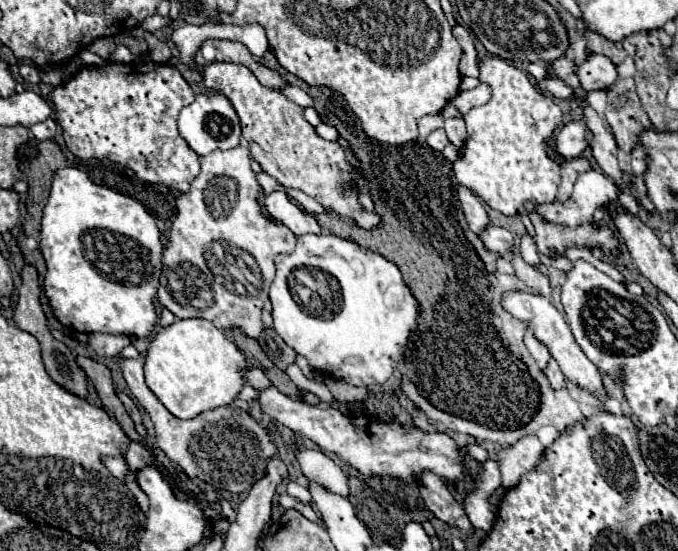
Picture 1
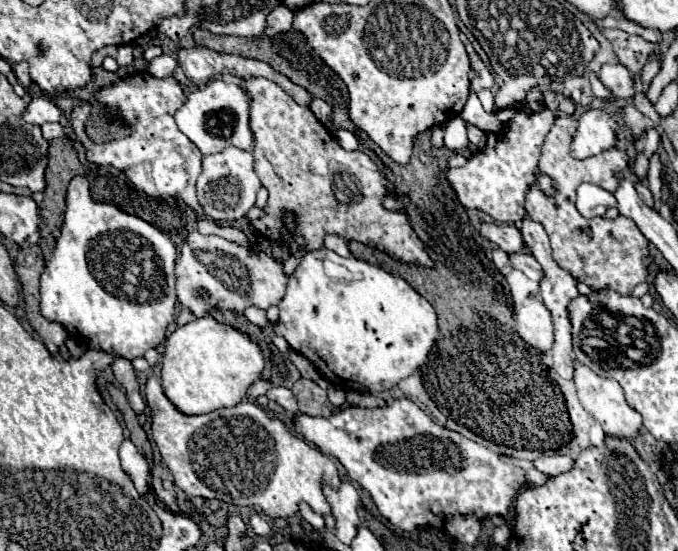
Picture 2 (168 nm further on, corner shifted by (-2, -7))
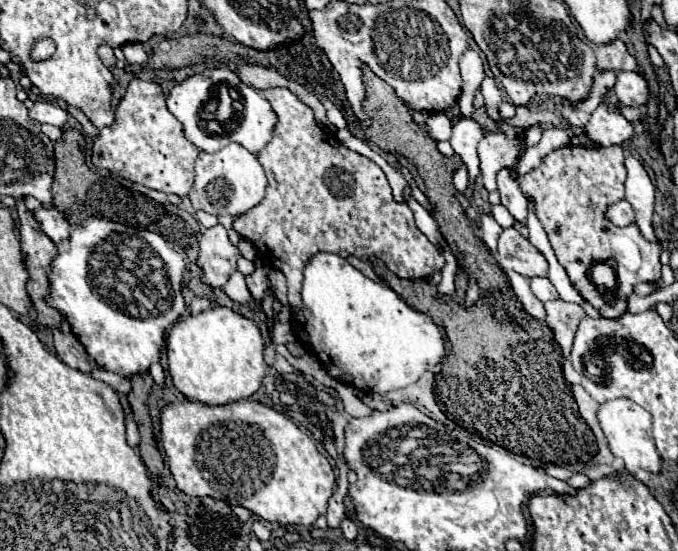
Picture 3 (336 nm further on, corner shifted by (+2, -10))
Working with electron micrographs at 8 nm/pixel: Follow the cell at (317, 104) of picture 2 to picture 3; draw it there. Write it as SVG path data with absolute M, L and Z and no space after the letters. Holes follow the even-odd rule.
M326 104L326 110L328 110L328 120L334 124L334 126L338 126L338 128L346 128L348 124L346 124L346 120L344 120L344 116L342 116L342 112L334 106L334 104Z

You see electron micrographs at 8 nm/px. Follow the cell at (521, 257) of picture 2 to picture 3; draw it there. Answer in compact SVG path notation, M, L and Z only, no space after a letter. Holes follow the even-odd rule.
M532 278L530 284L532 284L532 292L534 292L542 302L548 302L548 300L556 300L556 298L558 298L558 292L556 292L556 288L550 284L548 278Z

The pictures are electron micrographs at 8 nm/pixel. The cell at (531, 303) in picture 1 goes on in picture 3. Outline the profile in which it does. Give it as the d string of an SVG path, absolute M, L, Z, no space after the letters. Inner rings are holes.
M616 398L610 402L604 402L598 410L598 420L600 426L608 438L610 450L614 456L622 458L626 464L626 470L630 474L636 474L638 470L646 470L652 474L660 474L662 458L654 446L654 436L652 436L652 416L638 406L636 402L630 402L628 398Z

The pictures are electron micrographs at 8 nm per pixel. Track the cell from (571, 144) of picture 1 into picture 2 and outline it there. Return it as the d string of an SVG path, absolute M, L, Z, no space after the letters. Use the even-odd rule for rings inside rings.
M588 109L578 119L578 129L572 135L570 153L574 159L586 159L614 147L614 141L616 121L600 109Z

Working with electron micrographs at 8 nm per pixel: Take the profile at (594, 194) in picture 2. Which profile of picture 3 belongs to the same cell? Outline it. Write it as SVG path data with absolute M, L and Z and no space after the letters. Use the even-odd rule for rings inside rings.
M620 200L620 202L612 204L612 206L608 208L606 216L608 216L616 226L630 226L630 224L636 224L634 208L632 208L626 200Z

